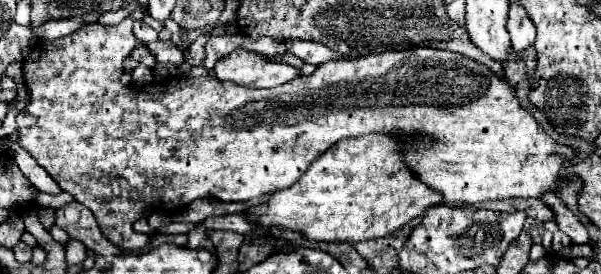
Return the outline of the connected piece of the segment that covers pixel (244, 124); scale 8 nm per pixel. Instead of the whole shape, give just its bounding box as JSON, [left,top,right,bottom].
[18,17,576,249]

